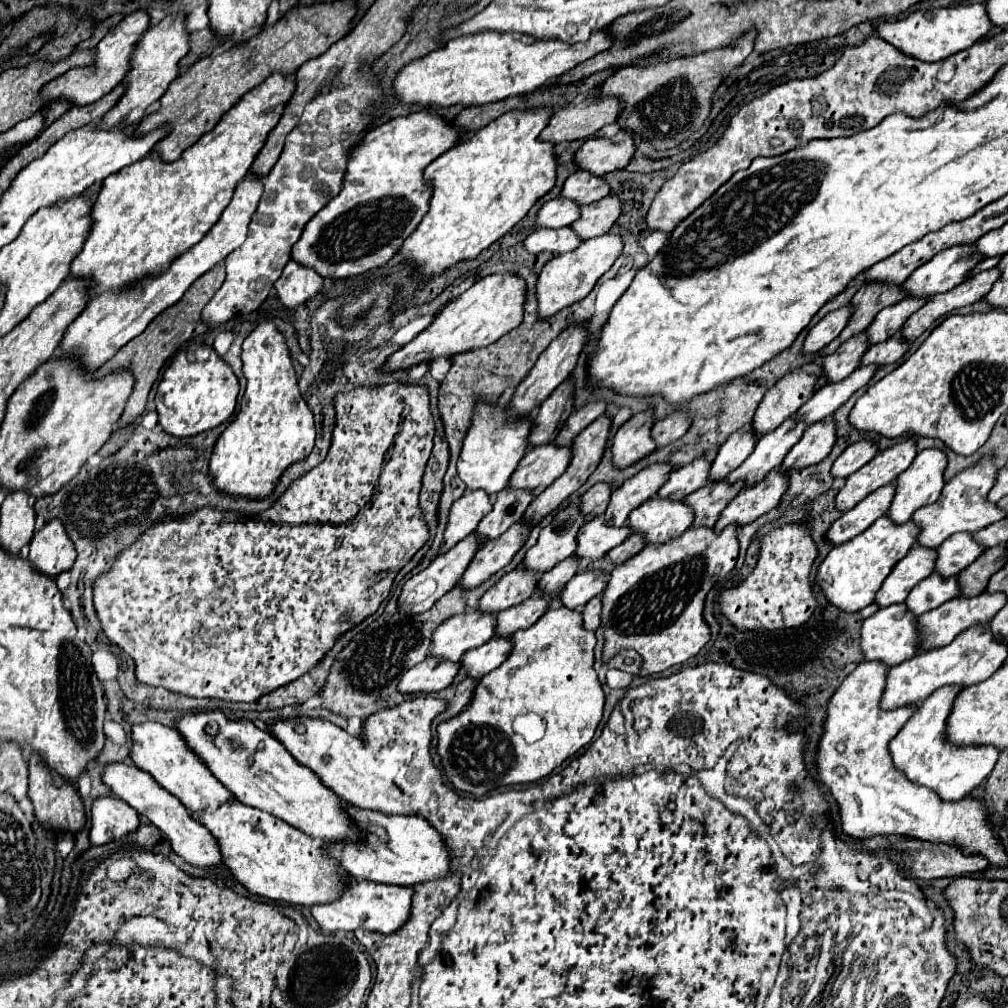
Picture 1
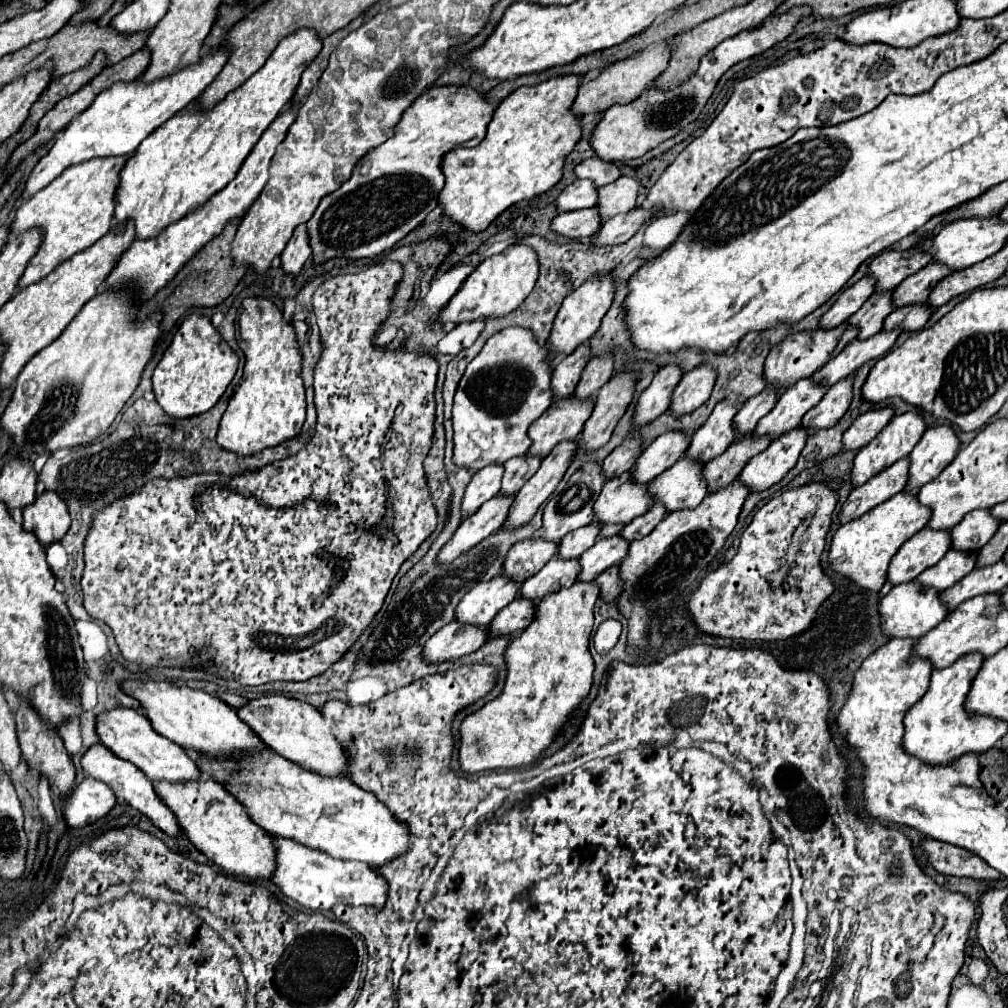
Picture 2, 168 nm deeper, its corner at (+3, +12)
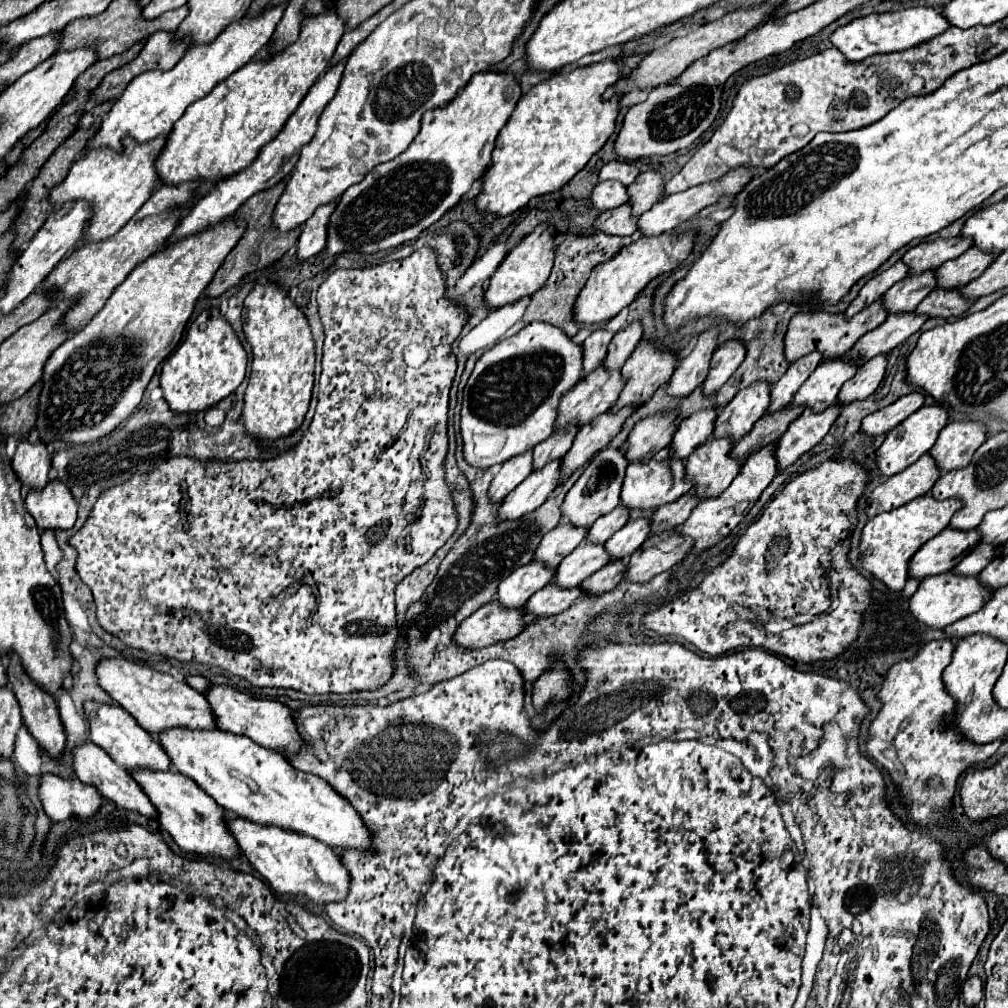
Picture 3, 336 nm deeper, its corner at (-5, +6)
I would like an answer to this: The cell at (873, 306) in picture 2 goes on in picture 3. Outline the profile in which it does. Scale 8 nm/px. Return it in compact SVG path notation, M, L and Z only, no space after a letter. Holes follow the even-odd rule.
M936 270L922 274L908 274L904 280L896 282L882 298L890 314L912 312L916 306L936 288Z

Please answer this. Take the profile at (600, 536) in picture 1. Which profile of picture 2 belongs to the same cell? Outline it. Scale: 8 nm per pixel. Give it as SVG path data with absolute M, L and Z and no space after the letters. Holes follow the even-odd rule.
M624 472L604 484L600 498L594 504L594 516L600 526L628 524L646 514L650 506L652 498L648 496L646 484L630 482L630 472Z

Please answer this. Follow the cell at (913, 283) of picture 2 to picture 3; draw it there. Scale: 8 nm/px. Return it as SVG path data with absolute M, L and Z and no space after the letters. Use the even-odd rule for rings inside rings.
M978 248L966 250L962 256L948 260L936 270L940 288L962 288L968 282L976 280L996 256L988 256L988 252L980 252Z

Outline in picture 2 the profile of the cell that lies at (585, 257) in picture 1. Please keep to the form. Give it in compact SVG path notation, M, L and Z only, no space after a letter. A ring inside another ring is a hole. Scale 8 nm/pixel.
M636 208L632 212L618 214L614 218L606 220L606 222L602 222L598 232L588 238L588 244L590 246L616 246L616 244L624 244L624 242L628 242L636 234L636 230L652 214L660 214L660 210L658 208Z

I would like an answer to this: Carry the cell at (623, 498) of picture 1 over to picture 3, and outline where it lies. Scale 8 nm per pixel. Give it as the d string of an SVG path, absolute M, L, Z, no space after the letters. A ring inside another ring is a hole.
M704 408L700 412L694 412L692 416L688 416L688 420L682 420L674 440L670 444L672 448L672 456L674 458L688 458L698 446L702 446L708 436L712 436L714 432L714 422L716 422L716 408Z

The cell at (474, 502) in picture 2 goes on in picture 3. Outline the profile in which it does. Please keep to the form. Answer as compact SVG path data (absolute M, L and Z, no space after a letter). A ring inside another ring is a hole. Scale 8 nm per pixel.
M532 450L522 452L520 456L502 464L502 470L494 476L490 484L490 498L496 502L504 500L530 472L532 472Z

